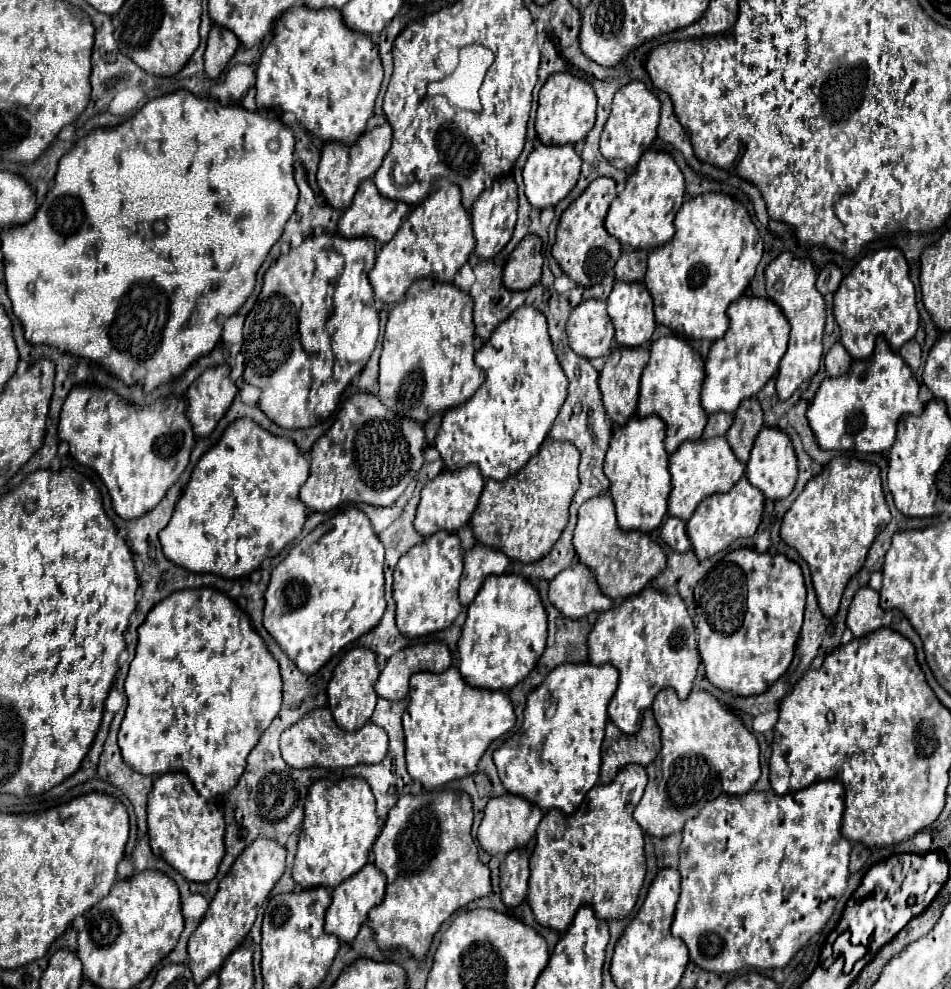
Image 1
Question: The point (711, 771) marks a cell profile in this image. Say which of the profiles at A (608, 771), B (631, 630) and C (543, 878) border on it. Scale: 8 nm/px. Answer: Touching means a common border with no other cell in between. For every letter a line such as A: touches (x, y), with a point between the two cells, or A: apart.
A: touches (660, 737)
B: touches (672, 690)
C: touches (639, 802)

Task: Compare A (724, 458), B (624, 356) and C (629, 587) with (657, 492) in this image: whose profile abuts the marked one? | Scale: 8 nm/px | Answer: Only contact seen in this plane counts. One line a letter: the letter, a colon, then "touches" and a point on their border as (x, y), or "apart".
A: touches (671, 484)
B: touches (627, 421)
C: touches (617, 520)

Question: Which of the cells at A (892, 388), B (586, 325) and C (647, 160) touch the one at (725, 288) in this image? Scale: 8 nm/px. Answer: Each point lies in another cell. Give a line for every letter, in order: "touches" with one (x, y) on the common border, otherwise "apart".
A: apart
B: apart
C: touches (673, 225)

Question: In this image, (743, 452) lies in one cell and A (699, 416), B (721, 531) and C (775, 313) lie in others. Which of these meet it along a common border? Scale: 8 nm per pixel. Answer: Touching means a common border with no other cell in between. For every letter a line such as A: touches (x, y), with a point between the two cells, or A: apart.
A: apart
B: apart
C: touches (742, 401)

